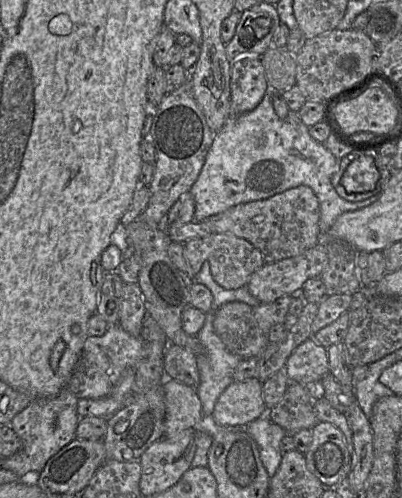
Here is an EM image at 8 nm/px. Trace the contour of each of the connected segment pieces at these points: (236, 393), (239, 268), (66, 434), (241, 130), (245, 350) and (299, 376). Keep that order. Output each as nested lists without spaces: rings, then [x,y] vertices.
[[[257,378],[233,381],[219,396],[212,417],[221,426],[245,426],[267,412]]]
[[[212,233],[206,238],[186,242],[184,244],[184,257],[188,264],[187,275],[190,280],[195,280],[203,263],[208,261],[213,279],[226,290],[245,287],[252,274],[265,264],[263,255],[257,248],[249,241],[231,233]]]
[[[67,388],[55,397],[37,398],[11,421],[10,426],[22,440],[22,448],[11,457],[3,459],[1,468],[14,472],[20,478],[30,471],[40,473],[46,463],[64,446],[76,438],[80,416],[77,413],[79,399]]]
[[[267,93],[254,110],[235,118],[229,117],[223,128],[215,134],[201,172],[189,190],[195,201],[193,220],[202,222],[236,205],[267,199],[304,185],[310,187],[318,198],[321,240],[328,241],[329,231],[341,214],[368,207],[380,198],[380,194],[358,202],[350,202],[341,198],[331,183],[333,174],[339,169],[339,161],[340,159],[335,157],[323,143],[315,141],[310,136],[309,127],[301,121],[297,112],[291,111],[287,119],[280,119],[274,110],[271,93]]]
[[[284,296],[272,303],[250,306],[244,302],[228,302],[215,313],[213,327],[226,348],[242,360],[259,357],[269,344],[269,331],[276,324],[283,324],[293,296]]]
[[[310,338],[292,352],[283,370],[290,382],[318,384],[330,374],[327,349]]]

